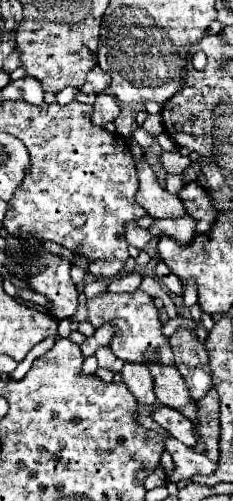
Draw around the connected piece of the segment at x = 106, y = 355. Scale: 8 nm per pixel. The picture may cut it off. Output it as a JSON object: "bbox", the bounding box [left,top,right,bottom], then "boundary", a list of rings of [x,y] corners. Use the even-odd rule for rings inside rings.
{"bbox":[94,345,124,373],"boundary":[[[106,345],[106,347],[100,347],[100,349],[94,353],[94,357],[98,359],[98,365],[100,365],[100,367],[104,367],[104,369],[112,369],[112,371],[116,371],[116,373],[122,371],[124,361],[118,359],[118,357],[112,353],[112,349],[110,349],[108,345]]]}

